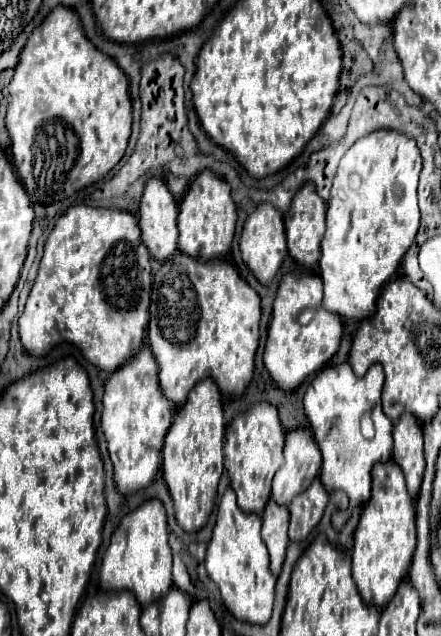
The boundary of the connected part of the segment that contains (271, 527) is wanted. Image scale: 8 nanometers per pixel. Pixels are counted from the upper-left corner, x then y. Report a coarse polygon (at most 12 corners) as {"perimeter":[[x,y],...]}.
{"perimeter":[[273,499],[263,509],[261,537],[279,575],[285,561],[289,509]]}

